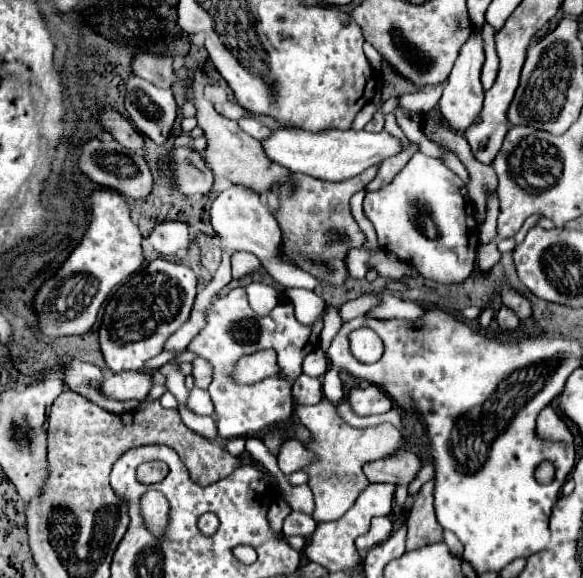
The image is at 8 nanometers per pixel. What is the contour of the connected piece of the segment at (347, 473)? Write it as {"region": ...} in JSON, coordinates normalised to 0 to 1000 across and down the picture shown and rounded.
{"region":[[[563,690],[549,694],[545,701],[508,701],[511,725],[525,742],[535,749],[535,766],[528,770],[545,787],[545,798],[528,804],[521,811],[532,822],[532,846],[542,863],[542,884],[539,898],[583,898],[611,867],[614,849],[604,849],[607,843],[583,843],[583,839],[631,839],[631,829],[621,818],[621,808],[642,794],[652,794],[659,784],[672,784],[683,777],[686,746],[669,735],[642,735],[628,742],[600,739],[583,715],[576,711],[576,701]]]}

